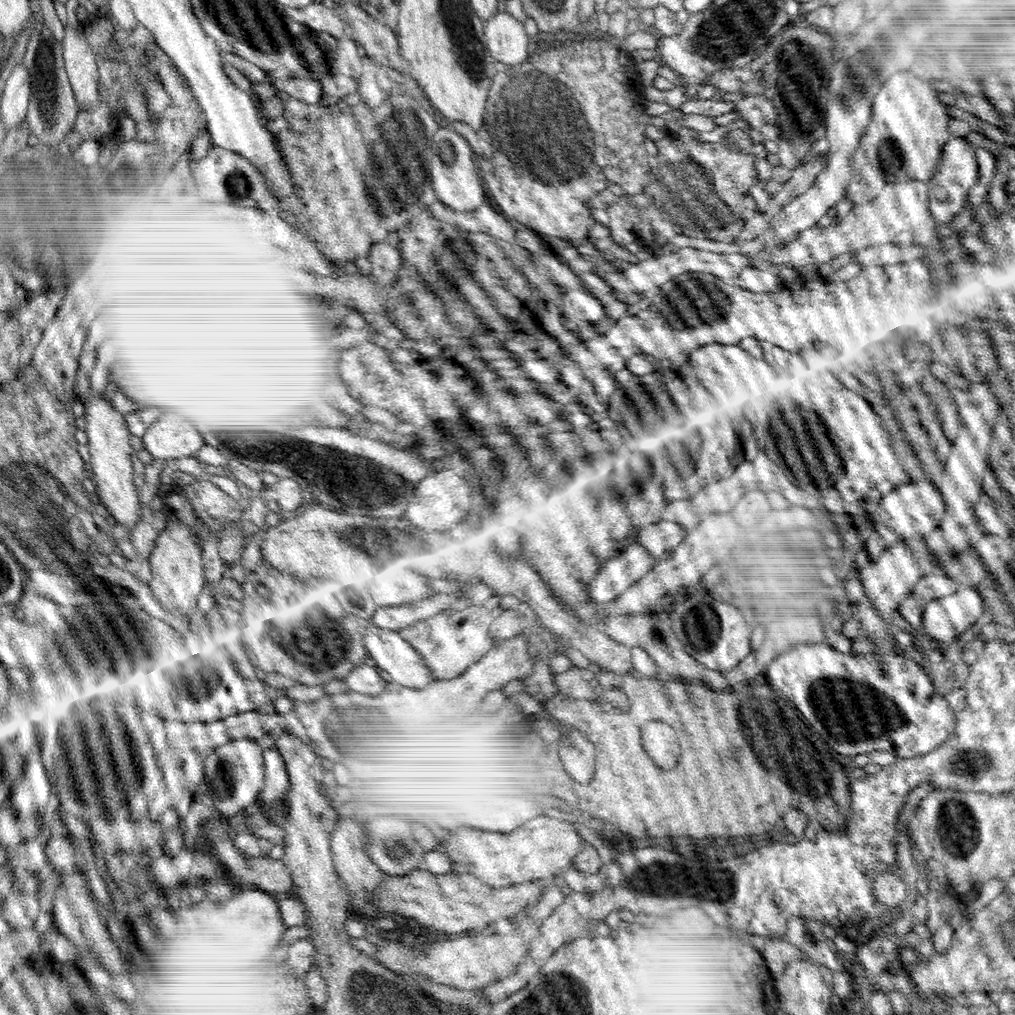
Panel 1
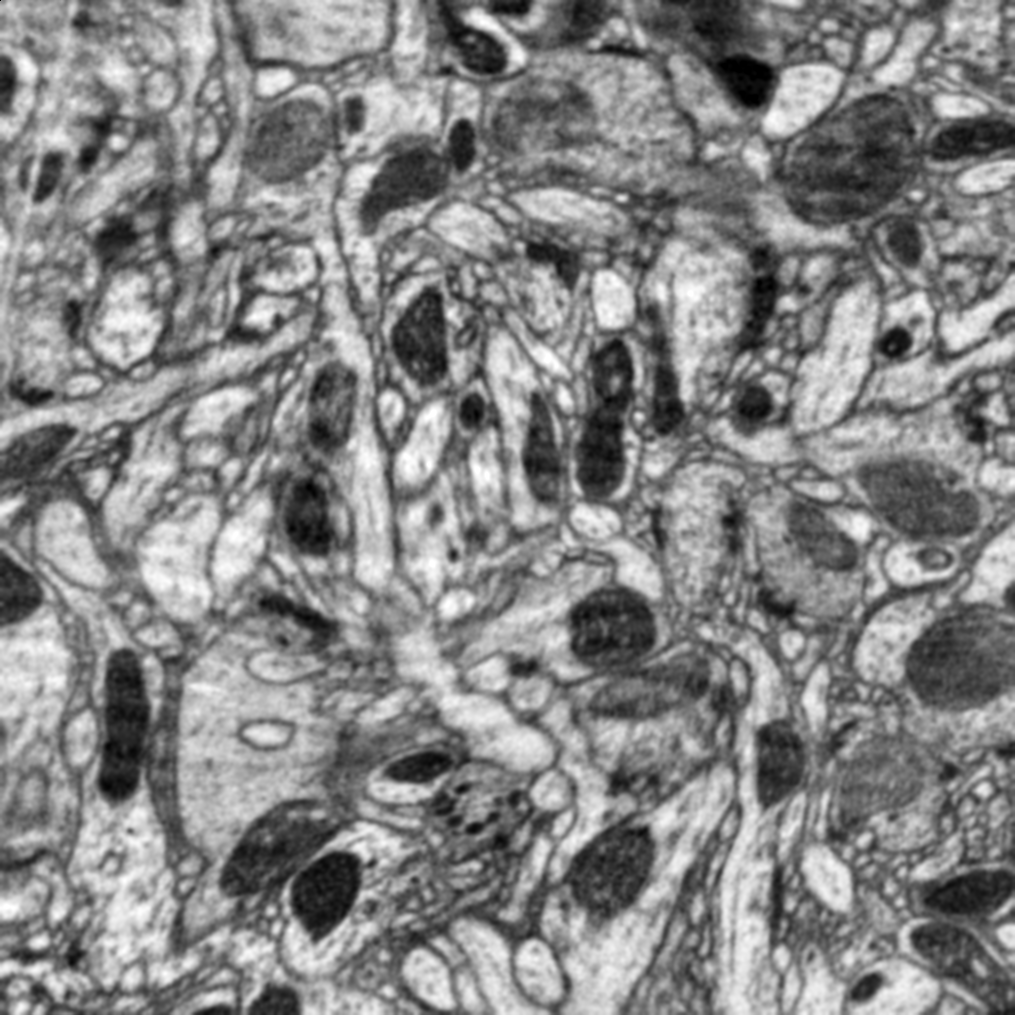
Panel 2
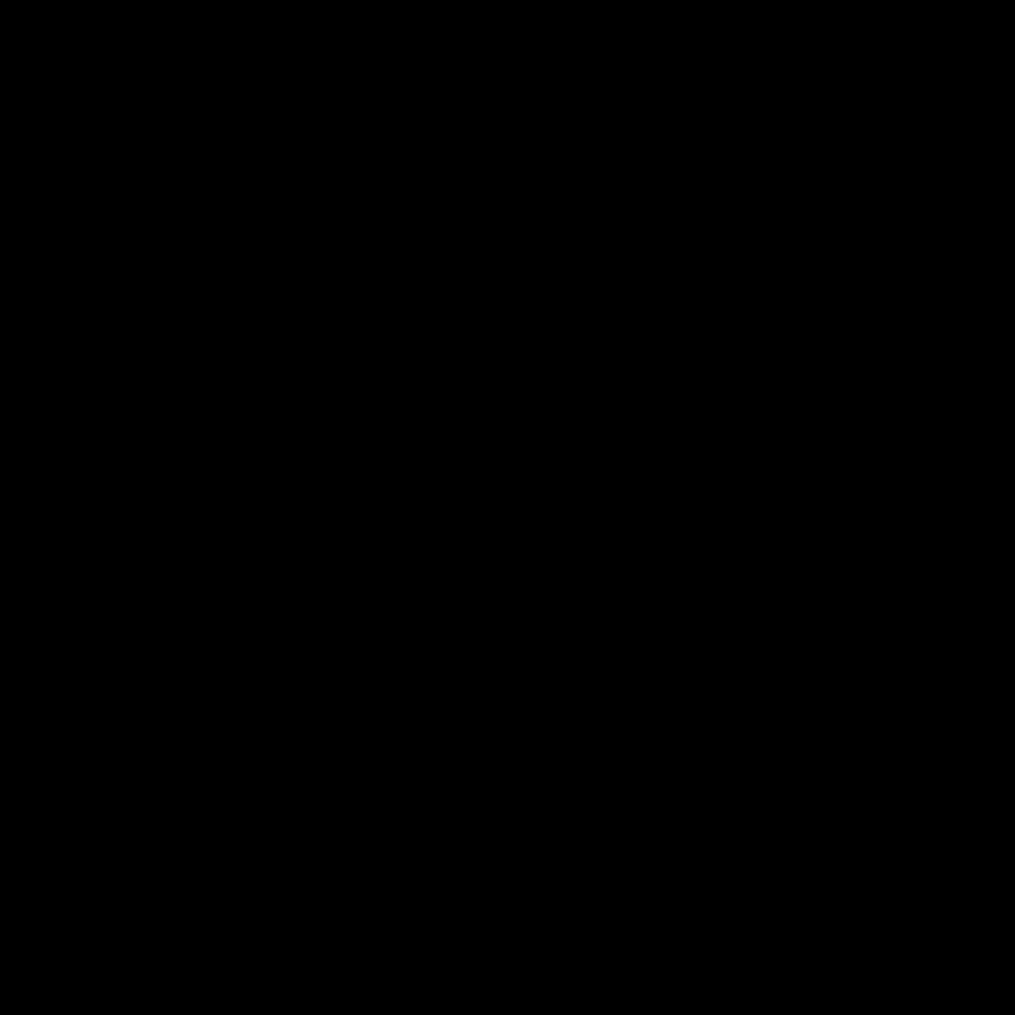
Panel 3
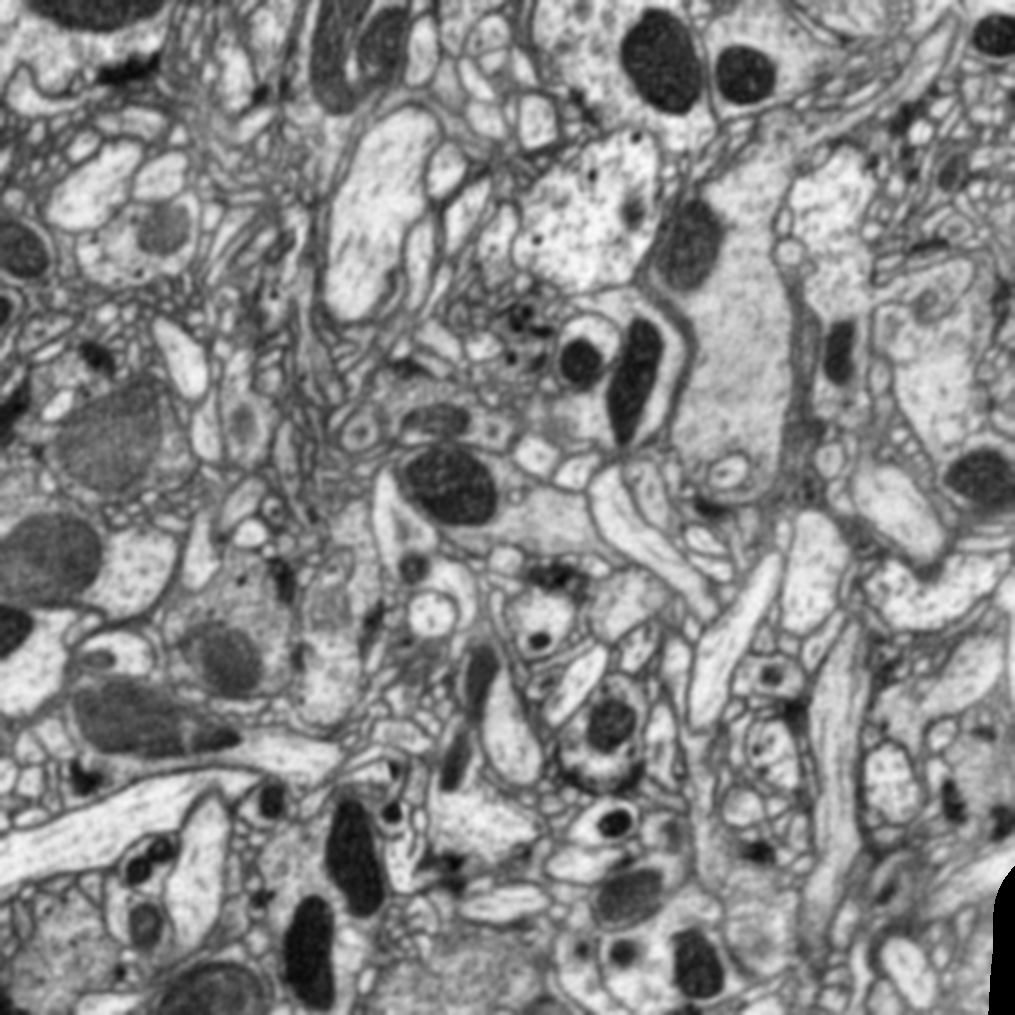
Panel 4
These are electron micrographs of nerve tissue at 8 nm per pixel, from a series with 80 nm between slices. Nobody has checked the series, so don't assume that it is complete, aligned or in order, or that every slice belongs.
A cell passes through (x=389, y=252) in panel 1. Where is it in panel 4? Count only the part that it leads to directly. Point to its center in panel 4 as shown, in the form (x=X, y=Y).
(x=224, y=706)

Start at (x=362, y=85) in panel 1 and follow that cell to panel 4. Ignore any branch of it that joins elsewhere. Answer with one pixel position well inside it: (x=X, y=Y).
(x=51, y=731)

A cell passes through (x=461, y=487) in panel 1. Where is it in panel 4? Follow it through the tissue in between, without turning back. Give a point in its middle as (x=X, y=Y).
(x=431, y=616)

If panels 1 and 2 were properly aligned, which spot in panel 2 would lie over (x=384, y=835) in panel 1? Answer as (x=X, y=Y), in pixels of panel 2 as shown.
(x=217, y=444)

